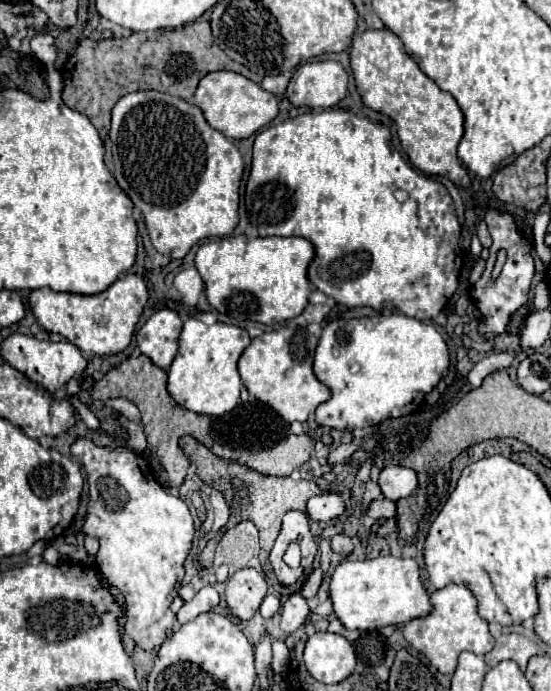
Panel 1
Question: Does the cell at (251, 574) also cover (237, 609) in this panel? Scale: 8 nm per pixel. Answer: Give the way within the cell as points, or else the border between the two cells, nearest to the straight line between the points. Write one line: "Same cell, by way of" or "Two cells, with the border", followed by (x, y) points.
Same cell, by way of (255, 592)

